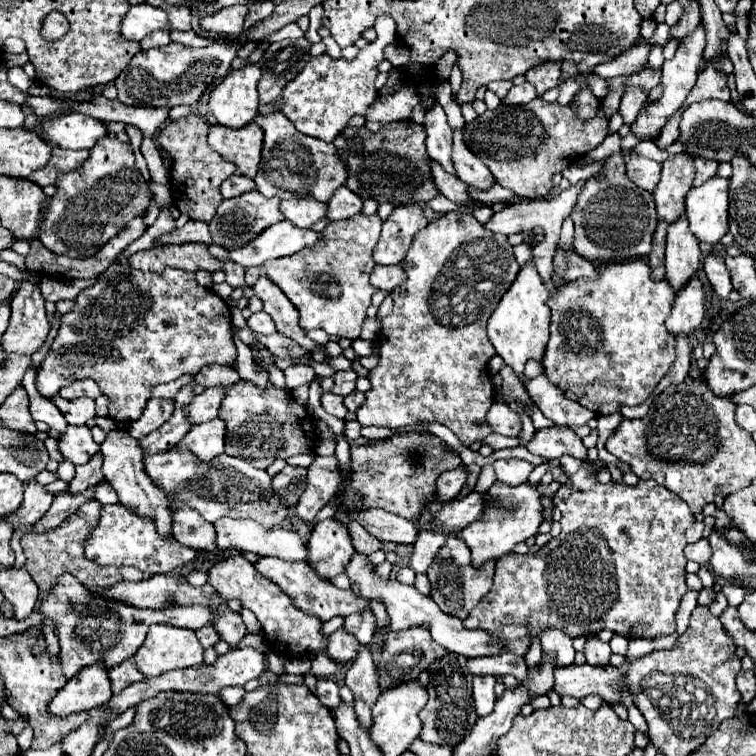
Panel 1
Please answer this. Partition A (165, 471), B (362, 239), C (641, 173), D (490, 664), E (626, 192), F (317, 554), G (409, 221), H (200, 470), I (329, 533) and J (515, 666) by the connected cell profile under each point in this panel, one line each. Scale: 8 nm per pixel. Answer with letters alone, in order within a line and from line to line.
A H
B
C
D J
E
F I
G

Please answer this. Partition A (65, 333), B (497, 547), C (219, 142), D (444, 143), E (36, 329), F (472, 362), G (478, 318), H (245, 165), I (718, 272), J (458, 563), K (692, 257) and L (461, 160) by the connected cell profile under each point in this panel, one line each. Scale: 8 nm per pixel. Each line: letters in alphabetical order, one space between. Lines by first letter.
A
B
C H
D
E
F G
I
J
K
L

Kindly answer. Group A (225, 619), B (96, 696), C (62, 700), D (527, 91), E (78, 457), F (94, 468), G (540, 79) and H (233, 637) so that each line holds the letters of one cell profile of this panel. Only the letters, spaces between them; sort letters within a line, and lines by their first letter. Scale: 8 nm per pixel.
A H
B C
D
E
F
G

